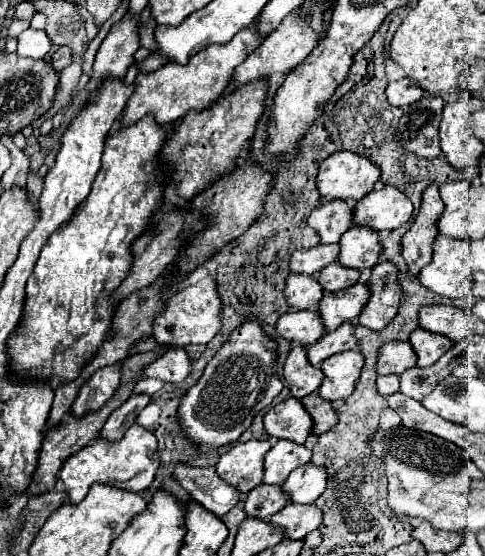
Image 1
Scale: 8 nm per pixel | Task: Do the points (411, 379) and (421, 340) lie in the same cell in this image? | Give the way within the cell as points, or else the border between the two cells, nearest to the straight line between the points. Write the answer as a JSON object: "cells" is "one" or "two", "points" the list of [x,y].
{"cells":"two","points":[[417,367],[428,368],[428,366],[433,366],[454,346],[454,343]]}

